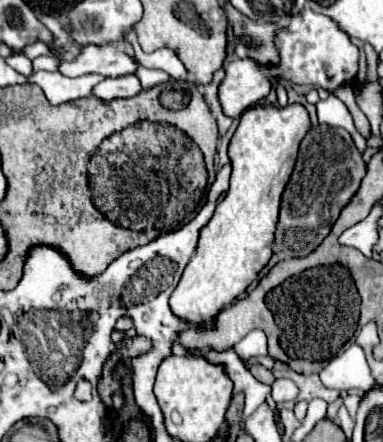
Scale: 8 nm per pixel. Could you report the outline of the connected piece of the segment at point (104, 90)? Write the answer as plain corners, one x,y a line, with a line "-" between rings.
128,74
128,76
120,76
120,78
104,78
96,88
94,88
94,96
102,98
102,100
114,100
114,98
132,98
136,94
142,92
142,84
138,80
138,76

